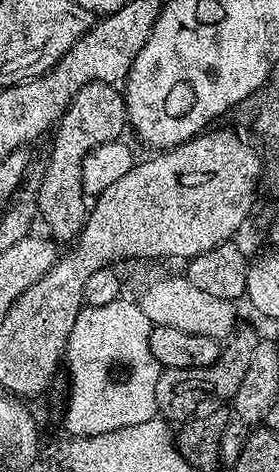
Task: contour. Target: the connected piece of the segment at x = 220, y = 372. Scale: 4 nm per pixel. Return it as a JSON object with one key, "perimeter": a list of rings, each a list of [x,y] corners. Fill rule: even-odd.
{"perimeter":[[[239,327],[234,335],[225,341],[220,358],[212,366],[199,368],[162,368],[156,383],[158,411],[167,421],[185,422],[192,416],[221,408],[236,394],[240,382],[244,382],[244,370],[252,363],[252,350],[258,344],[259,333],[250,328]]]}

